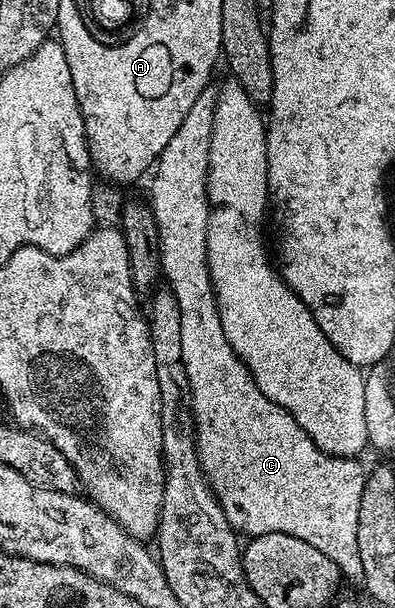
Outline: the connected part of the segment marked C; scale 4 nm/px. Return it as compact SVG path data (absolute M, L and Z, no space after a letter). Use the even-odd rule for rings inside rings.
M208 85L193 102L176 136L168 140L168 148L164 148L152 167L154 179L150 182L148 195L160 236L162 274L165 281L166 278L170 281L167 283L176 296L176 304L180 304L180 352L184 372L188 376L188 405L194 415L194 437L200 468L228 524L239 535L264 536L268 532L284 532L288 536L296 536L296 540L308 540L312 548L320 548L328 560L338 565L347 583L362 584L364 568L360 561L360 548L356 544L356 520L360 516L360 496L364 496L367 467L362 467L354 456L325 454L287 410L268 400L268 396L256 388L256 380L252 380L240 356L232 352L232 344L228 344L228 336L224 336L224 328L220 324L206 251L210 231L210 201L206 195L208 150L218 92L217 85Z

